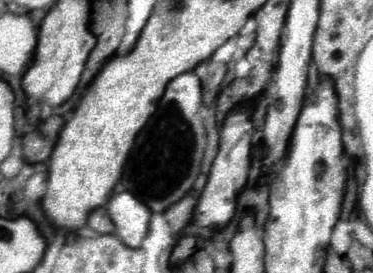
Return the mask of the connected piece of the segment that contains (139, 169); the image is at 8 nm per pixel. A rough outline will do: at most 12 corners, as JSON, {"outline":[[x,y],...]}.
{"outline":[[193,70],[169,80],[121,184],[153,212],[199,176],[205,126]]}

